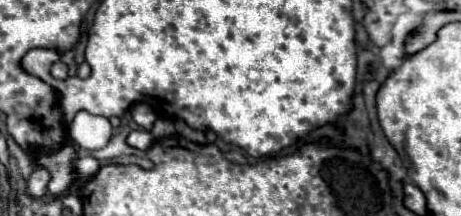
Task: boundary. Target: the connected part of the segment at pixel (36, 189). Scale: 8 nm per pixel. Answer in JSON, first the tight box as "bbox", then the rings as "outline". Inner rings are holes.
{"bbox":[28,168,50,198],"outline":[[[36,168],[34,174],[32,174],[30,180],[28,180],[28,194],[34,196],[34,198],[44,196],[44,194],[46,194],[46,184],[48,184],[48,180],[50,180],[48,172],[46,172],[44,168]]]}

